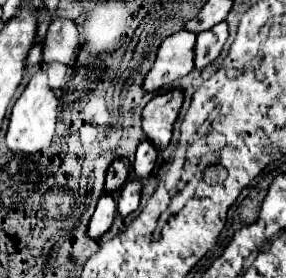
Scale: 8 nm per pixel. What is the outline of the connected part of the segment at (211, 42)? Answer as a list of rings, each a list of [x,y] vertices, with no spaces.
[[[217,23],[215,27],[211,27],[209,31],[203,31],[197,35],[197,45],[195,45],[195,69],[205,69],[207,65],[211,65],[223,45],[227,41],[227,23]]]

